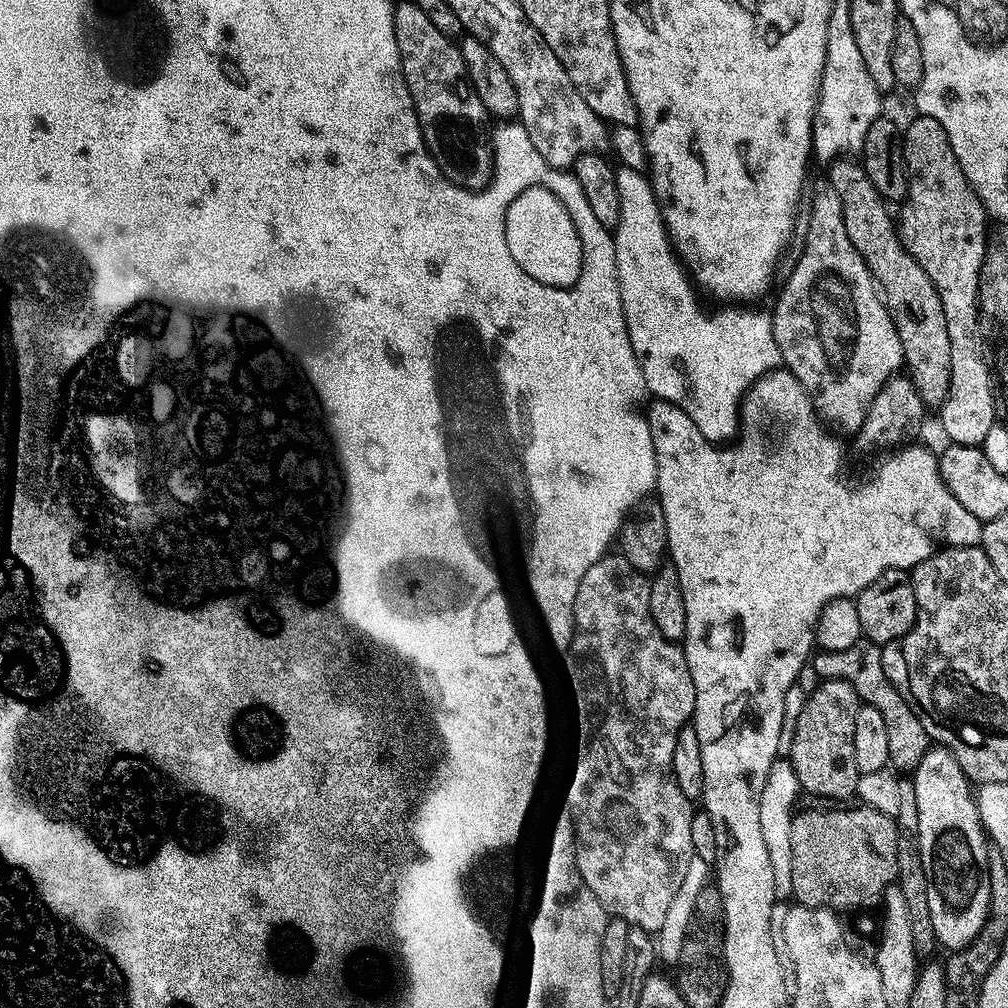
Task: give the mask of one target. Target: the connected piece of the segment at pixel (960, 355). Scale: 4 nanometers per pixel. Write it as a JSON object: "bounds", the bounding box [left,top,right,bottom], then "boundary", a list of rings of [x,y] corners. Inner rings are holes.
{"bounds":[898,115,998,446],"boundary":[[[917,115],[902,135],[904,157],[908,163],[908,194],[899,205],[899,208],[901,207],[900,216],[898,212],[900,241],[904,244],[904,249],[918,262],[918,266],[922,266],[926,274],[930,274],[930,282],[934,282],[938,290],[938,298],[942,298],[942,310],[946,314],[946,330],[950,334],[950,346],[952,347],[950,390],[944,403],[938,409],[940,424],[944,427],[945,434],[949,436],[947,439],[951,443],[980,446],[983,445],[986,434],[990,434],[990,426],[998,420],[994,380],[990,375],[989,365],[986,360],[986,365],[984,365],[984,360],[980,357],[979,350],[976,349],[980,267],[984,261],[986,241],[990,235],[990,227],[988,228],[990,217],[985,212],[978,194],[974,194],[970,182],[966,182],[966,174],[962,174],[962,166],[958,166],[958,158],[954,158],[950,138],[942,122],[929,116]]]}

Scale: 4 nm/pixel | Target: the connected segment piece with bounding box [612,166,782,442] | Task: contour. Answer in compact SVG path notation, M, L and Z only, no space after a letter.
M620 166L616 168L616 189L620 203L620 221L612 232L616 277L622 298L622 314L626 318L630 346L634 346L634 354L640 363L643 387L647 391L649 388L653 397L686 410L686 414L690 414L690 422L702 430L705 440L731 441L738 432L738 413L744 393L760 377L777 371L782 364L780 347L778 342L774 342L771 315L767 311L751 312L748 306L724 306L721 312L712 312L709 316L700 312L700 304L696 301L697 289L668 239L651 179L644 172Z

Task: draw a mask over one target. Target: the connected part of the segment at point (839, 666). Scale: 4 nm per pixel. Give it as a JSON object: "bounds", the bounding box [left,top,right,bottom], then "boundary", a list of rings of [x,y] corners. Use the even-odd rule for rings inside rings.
{"bounds":[810,638,928,774],"boundary":[[[861,638],[849,649],[837,652],[817,651],[811,657],[810,666],[825,680],[848,680],[850,686],[854,686],[854,690],[860,695],[861,701],[874,706],[874,710],[882,714],[882,719],[886,722],[886,734],[890,734],[888,763],[901,773],[911,774],[915,772],[918,762],[922,762],[924,756],[920,753],[920,746],[922,738],[928,738],[928,735],[922,722],[918,722],[918,714],[910,710],[906,698],[902,698],[902,694],[892,685],[890,678],[886,678],[880,649],[881,645],[873,644],[867,638]]]}

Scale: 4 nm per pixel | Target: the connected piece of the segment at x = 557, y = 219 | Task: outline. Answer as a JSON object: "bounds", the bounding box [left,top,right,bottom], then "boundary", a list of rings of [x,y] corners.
{"bounds":[506,200,584,288],"boundary":[[[510,200],[506,236],[522,268],[558,288],[570,288],[580,282],[584,268],[584,250],[580,228],[573,223],[572,212],[564,200]]]}

